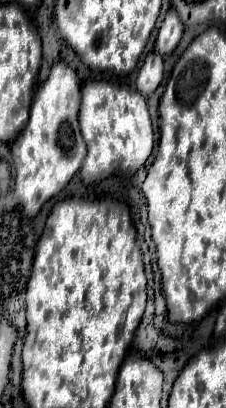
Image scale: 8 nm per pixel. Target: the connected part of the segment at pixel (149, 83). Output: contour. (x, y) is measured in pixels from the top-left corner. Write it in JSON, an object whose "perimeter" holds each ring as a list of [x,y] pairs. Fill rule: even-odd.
{"perimeter":[[[150,52],[142,68],[138,70],[138,78],[136,78],[138,92],[142,92],[144,96],[150,96],[162,82],[162,68],[164,68],[162,56],[158,52]]]}

